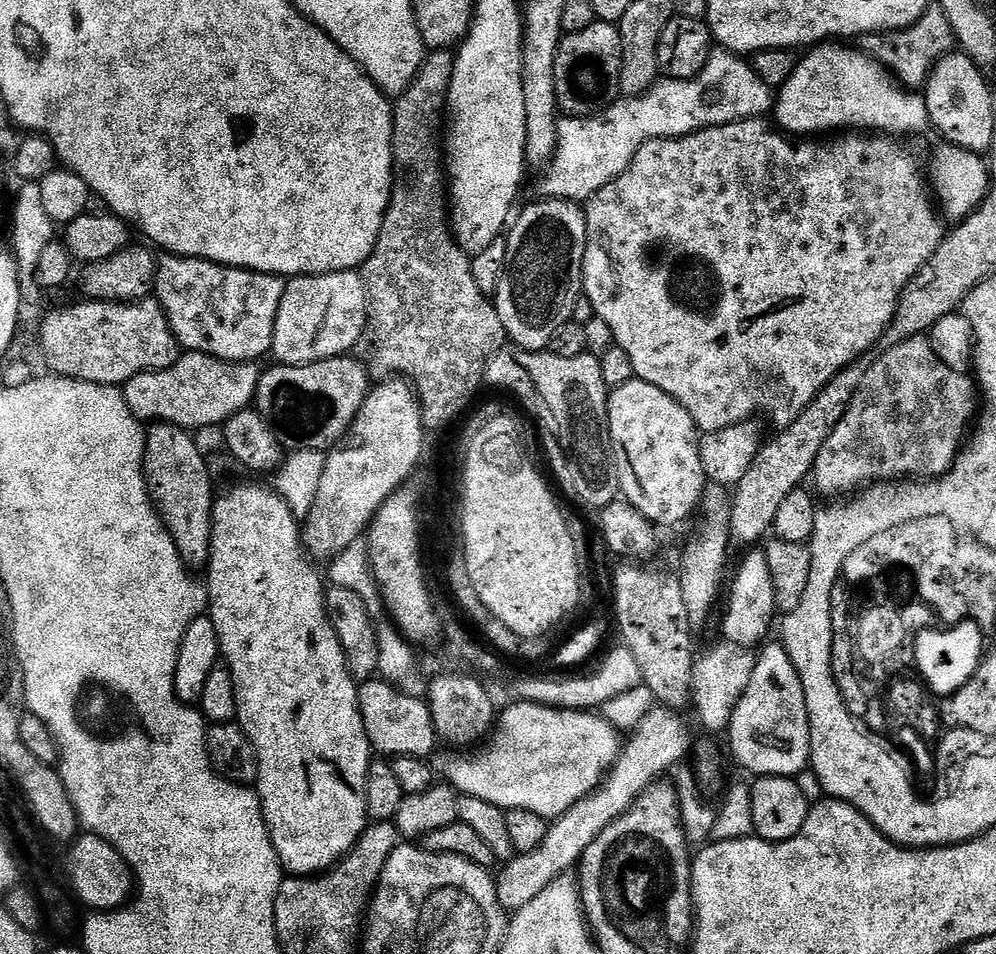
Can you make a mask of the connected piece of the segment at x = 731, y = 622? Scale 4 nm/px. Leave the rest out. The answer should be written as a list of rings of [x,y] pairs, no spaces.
[[[748,550],[743,555],[744,557],[737,562],[736,569],[733,572],[731,569],[730,579],[726,584],[728,601],[724,604],[724,618],[720,622],[720,632],[724,635],[721,637],[729,644],[755,649],[769,639],[768,631],[771,628],[773,631],[778,620],[774,581],[770,578],[770,566],[762,550]]]

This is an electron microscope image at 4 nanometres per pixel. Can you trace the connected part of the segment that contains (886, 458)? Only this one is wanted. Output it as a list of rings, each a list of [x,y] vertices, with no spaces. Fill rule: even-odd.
[[[927,335],[906,338],[906,342],[898,342],[898,346],[883,349],[874,366],[866,370],[862,386],[858,386],[854,398],[850,398],[842,422],[838,422],[834,434],[826,438],[826,446],[822,446],[811,470],[811,479],[816,479],[815,491],[821,497],[844,498],[880,481],[927,481],[945,476],[960,455],[977,416],[978,385],[975,379],[945,366],[942,358],[934,354],[934,346],[930,346]]]

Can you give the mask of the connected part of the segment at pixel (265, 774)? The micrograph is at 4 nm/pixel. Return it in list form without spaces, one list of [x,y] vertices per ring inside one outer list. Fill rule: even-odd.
[[[236,484],[236,485],[234,485],[234,486],[233,486],[233,488],[228,488],[228,489],[226,489],[226,490],[225,490],[225,492],[224,492],[224,493],[222,493],[222,494],[221,494],[221,496],[220,496],[220,493],[219,493],[219,495],[217,495],[217,496],[216,496],[216,497],[215,497],[215,499],[213,499],[213,501],[212,501],[212,553],[211,553],[211,554],[210,554],[210,558],[209,558],[209,559],[208,559],[208,567],[207,567],[207,569],[206,569],[206,575],[208,575],[208,580],[207,580],[207,579],[206,579],[206,587],[207,587],[207,590],[208,590],[208,607],[207,607],[207,611],[208,611],[208,612],[209,612],[209,613],[210,613],[210,615],[211,615],[211,618],[212,618],[212,621],[213,621],[213,622],[214,622],[214,630],[218,630],[218,642],[219,642],[219,643],[220,643],[220,654],[221,654],[221,657],[222,657],[222,660],[223,660],[223,663],[225,663],[225,664],[227,664],[227,665],[228,665],[228,667],[229,667],[229,668],[231,668],[231,669],[232,669],[232,677],[233,677],[233,678],[234,678],[234,688],[235,688],[235,690],[236,690],[236,720],[237,720],[237,721],[238,721],[238,723],[239,723],[239,725],[240,725],[240,729],[241,729],[241,730],[242,730],[242,731],[243,731],[243,732],[244,732],[244,733],[245,733],[245,734],[246,734],[246,735],[248,735],[248,737],[249,737],[249,738],[250,738],[250,742],[251,742],[251,743],[252,743],[252,745],[253,745],[253,746],[254,746],[254,750],[255,750],[255,751],[256,751],[256,753],[257,753],[257,754],[258,754],[258,758],[259,758],[259,759],[260,759],[260,765],[259,765],[259,766],[258,766],[258,778],[257,778],[257,779],[256,779],[256,783],[255,783],[255,785],[254,785],[254,788],[255,788],[255,791],[256,791],[256,792],[257,792],[257,793],[258,793],[258,795],[259,795],[259,798],[260,798],[260,808],[261,808],[261,810],[263,810],[263,811],[264,811],[264,821],[265,821],[265,822],[267,822],[267,823],[268,823],[268,829],[269,829],[269,830],[270,830],[270,838],[271,838],[271,839],[272,839],[272,841],[273,841],[273,842],[274,842],[274,850],[275,850],[275,851],[276,851],[276,853],[277,853],[277,854],[278,854],[278,858],[279,858],[279,859],[280,859],[280,867],[281,867],[281,868],[283,868],[283,869],[284,869],[284,871],[285,871],[285,873],[288,873],[288,874],[291,874],[291,875],[292,875],[292,876],[306,876],[306,877],[309,877],[309,878],[312,878],[312,877],[315,877],[315,876],[316,876],[316,875],[317,875],[317,874],[323,874],[323,873],[325,873],[325,872],[327,872],[327,871],[328,871],[328,869],[330,869],[330,868],[335,868],[335,867],[336,867],[336,865],[337,865],[337,864],[339,864],[339,863],[341,863],[341,861],[343,861],[343,860],[344,860],[344,859],[345,859],[345,857],[347,857],[347,854],[348,854],[348,852],[349,852],[349,851],[350,851],[350,849],[352,849],[352,847],[353,847],[353,846],[355,846],[355,845],[356,845],[356,843],[358,843],[358,841],[360,841],[360,835],[362,835],[362,834],[363,834],[363,833],[364,833],[364,831],[366,831],[366,829],[367,829],[367,828],[368,828],[368,827],[369,827],[369,824],[370,824],[370,821],[369,821],[369,819],[368,819],[368,811],[367,811],[367,810],[366,810],[366,778],[367,778],[367,777],[368,777],[368,768],[369,768],[369,767],[370,767],[370,766],[371,766],[371,764],[372,764],[372,761],[373,761],[373,759],[374,759],[374,753],[372,753],[372,752],[374,752],[374,746],[373,746],[373,745],[372,745],[372,744],[371,744],[371,743],[370,743],[370,741],[368,741],[368,735],[367,735],[367,734],[366,734],[366,726],[365,726],[365,725],[364,725],[364,723],[363,723],[363,722],[362,722],[362,714],[361,714],[361,713],[360,713],[360,690],[359,690],[359,687],[358,687],[358,684],[357,684],[357,681],[355,681],[355,680],[353,680],[353,678],[352,678],[352,675],[351,675],[351,674],[350,674],[350,670],[349,670],[349,669],[348,669],[348,667],[347,667],[347,666],[346,666],[346,654],[345,654],[345,653],[344,653],[344,651],[343,651],[343,650],[342,650],[342,646],[341,646],[341,645],[340,645],[340,643],[339,643],[339,642],[338,642],[338,634],[334,634],[334,626],[330,626],[330,622],[329,622],[329,621],[328,621],[328,615],[327,615],[327,614],[326,614],[326,606],[325,606],[325,605],[324,605],[324,594],[325,594],[325,591],[326,591],[326,584],[325,584],[325,581],[324,581],[324,580],[323,580],[323,579],[322,579],[322,576],[321,576],[321,580],[322,580],[322,581],[320,581],[320,576],[319,576],[319,574],[318,574],[318,573],[316,573],[316,568],[315,568],[315,567],[316,567],[316,568],[317,568],[317,565],[316,565],[316,564],[315,564],[315,563],[313,563],[313,561],[312,561],[312,560],[311,560],[311,559],[310,559],[310,557],[309,557],[309,555],[308,555],[308,553],[307,553],[307,551],[306,551],[306,549],[305,549],[305,546],[304,546],[304,541],[303,541],[303,539],[302,539],[302,524],[301,524],[301,521],[300,521],[300,520],[299,520],[299,519],[298,519],[298,518],[297,518],[297,516],[296,516],[296,515],[294,515],[294,513],[292,513],[292,511],[291,511],[291,510],[290,510],[290,506],[289,506],[289,505],[288,505],[288,503],[287,503],[287,502],[286,502],[286,501],[284,501],[284,500],[283,500],[283,498],[281,498],[281,497],[280,497],[280,495],[278,495],[278,493],[276,493],[276,491],[275,491],[275,490],[273,490],[273,489],[272,489],[272,488],[271,488],[271,487],[268,487],[268,488],[263,488],[263,486],[262,486],[262,485],[260,485],[260,484]]]

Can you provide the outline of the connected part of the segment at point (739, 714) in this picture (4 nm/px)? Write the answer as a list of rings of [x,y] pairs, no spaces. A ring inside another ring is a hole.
[[[768,642],[759,649],[754,674],[750,674],[750,682],[734,710],[732,721],[728,723],[727,736],[729,742],[732,743],[733,758],[746,771],[753,772],[753,777],[795,778],[809,767],[812,747],[810,746],[810,722],[806,710],[806,694],[802,690],[802,678],[798,678],[798,670],[794,670],[794,662],[790,662],[790,654],[786,654],[783,644]]]

